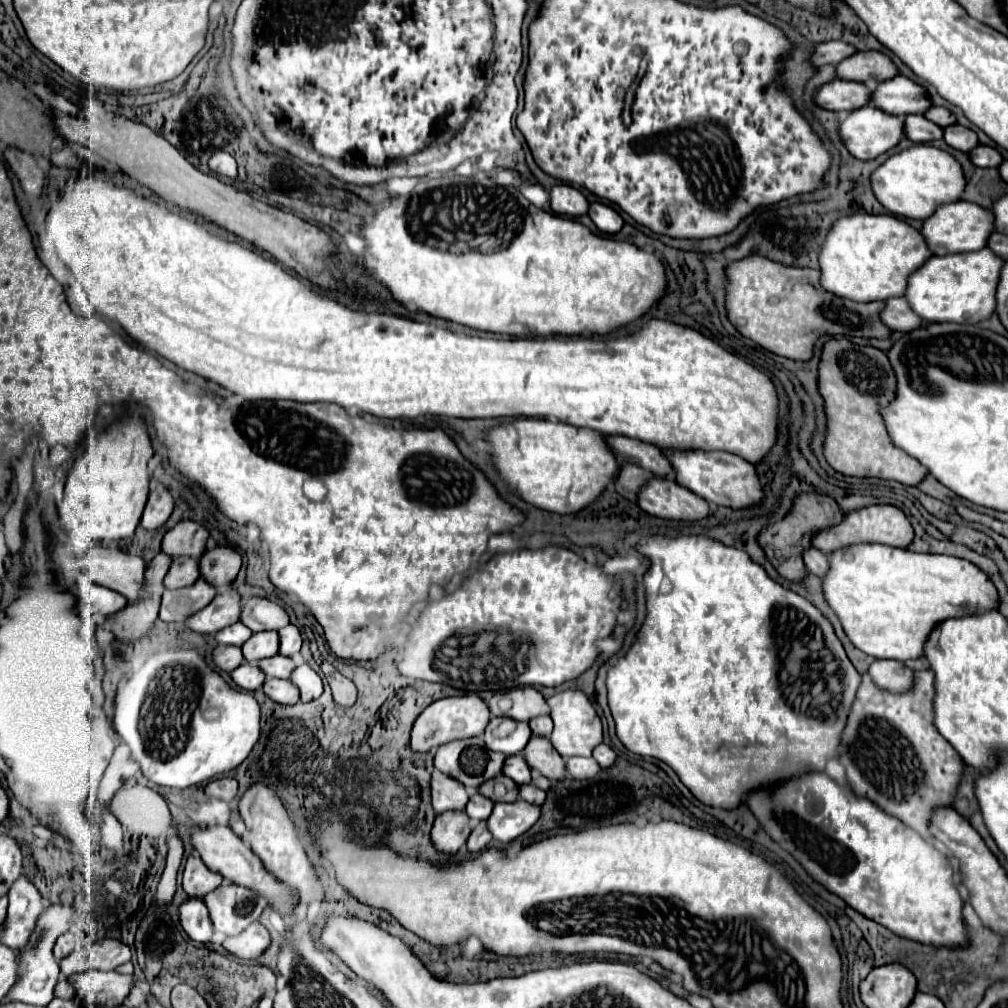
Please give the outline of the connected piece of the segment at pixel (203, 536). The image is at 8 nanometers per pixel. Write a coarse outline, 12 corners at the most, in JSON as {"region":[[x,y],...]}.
{"region":[[183,519],[165,533],[163,551],[199,559],[209,531]]}

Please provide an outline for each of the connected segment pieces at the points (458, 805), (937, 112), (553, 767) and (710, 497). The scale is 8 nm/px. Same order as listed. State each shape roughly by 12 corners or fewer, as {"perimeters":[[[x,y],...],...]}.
{"perimeters":[[[433,771],[431,797],[435,813],[465,809],[465,785]],[[931,107],[925,117],[943,127],[957,121],[949,109]],[[533,735],[523,751],[531,769],[551,781],[565,777],[565,759],[547,737]],[[725,451],[669,453],[675,481],[713,505],[763,501],[755,467]]]}

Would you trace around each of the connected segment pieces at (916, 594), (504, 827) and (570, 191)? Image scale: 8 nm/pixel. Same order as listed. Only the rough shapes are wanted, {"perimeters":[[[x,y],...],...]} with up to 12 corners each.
{"perimeters":[[[887,545],[829,555],[823,579],[851,643],[923,657],[951,617],[995,611],[965,559]],[[523,799],[495,803],[487,819],[493,839],[509,843],[541,815]],[[571,185],[551,189],[551,209],[557,215],[579,217],[589,201]]]}

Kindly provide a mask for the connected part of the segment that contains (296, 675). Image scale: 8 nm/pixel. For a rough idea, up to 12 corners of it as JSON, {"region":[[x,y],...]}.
{"region":[[299,663],[291,681],[301,691],[301,701],[319,699],[323,693],[321,677]]}

